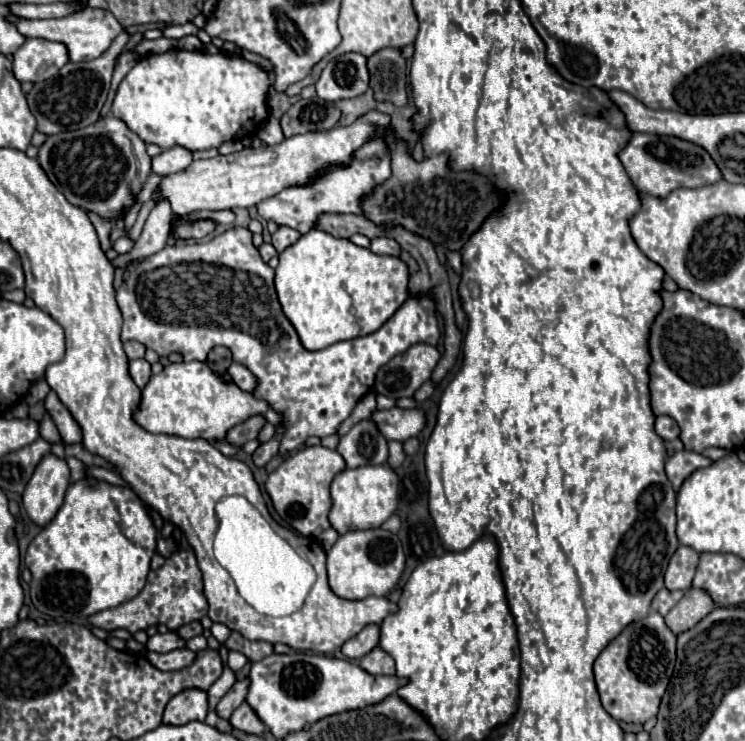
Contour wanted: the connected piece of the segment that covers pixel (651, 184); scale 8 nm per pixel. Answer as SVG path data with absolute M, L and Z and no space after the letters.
M636 133L626 145L626 149L620 151L620 161L638 191L660 199L668 197L674 189L680 187L696 189L696 187L712 185L722 179L720 169L716 167L716 163L712 161L712 157L704 147L668 135L660 137L652 133Z

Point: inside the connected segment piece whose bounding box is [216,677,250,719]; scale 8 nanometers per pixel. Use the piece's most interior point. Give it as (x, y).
(237, 694)

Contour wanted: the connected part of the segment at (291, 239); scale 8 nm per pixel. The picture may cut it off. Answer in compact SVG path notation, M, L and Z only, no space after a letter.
M278 227L278 231L272 235L272 245L276 247L276 251L284 251L286 247L290 247L292 243L296 243L300 239L300 233L296 229L290 227Z

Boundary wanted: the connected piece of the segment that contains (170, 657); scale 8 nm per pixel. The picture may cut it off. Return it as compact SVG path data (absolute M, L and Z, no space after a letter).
M188 647L184 649L174 649L168 653L148 653L148 661L158 667L160 671L176 671L192 665L196 659L196 653L190 651Z

